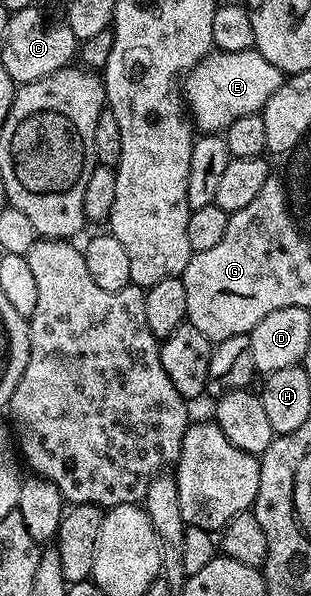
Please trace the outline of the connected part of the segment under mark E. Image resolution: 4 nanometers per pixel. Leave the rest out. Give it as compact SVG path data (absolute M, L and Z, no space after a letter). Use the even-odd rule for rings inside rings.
M251 48L245 51L210 51L184 74L183 80L185 80L185 97L189 100L187 109L191 114L192 124L198 130L201 128L202 134L220 134L228 129L231 123L235 123L235 119L239 119L243 115L260 113L261 108L267 103L267 99L271 99L271 95L275 95L275 91L281 86L283 74L271 63L267 63L267 59L263 59L261 53Z

